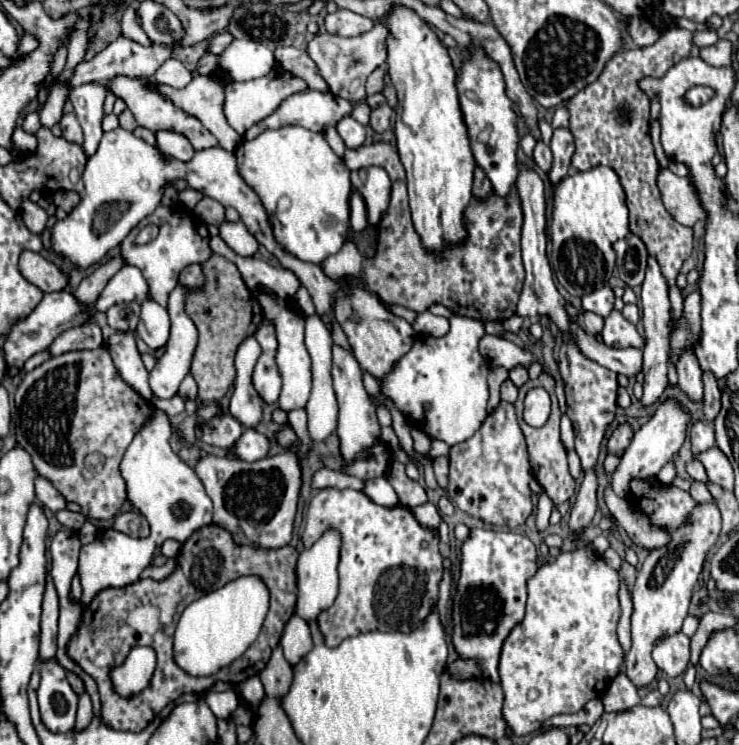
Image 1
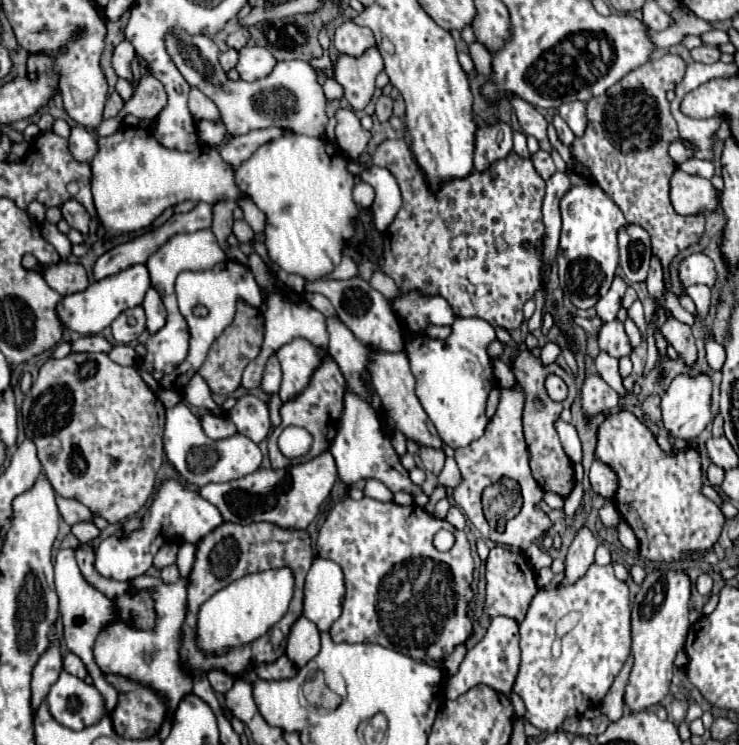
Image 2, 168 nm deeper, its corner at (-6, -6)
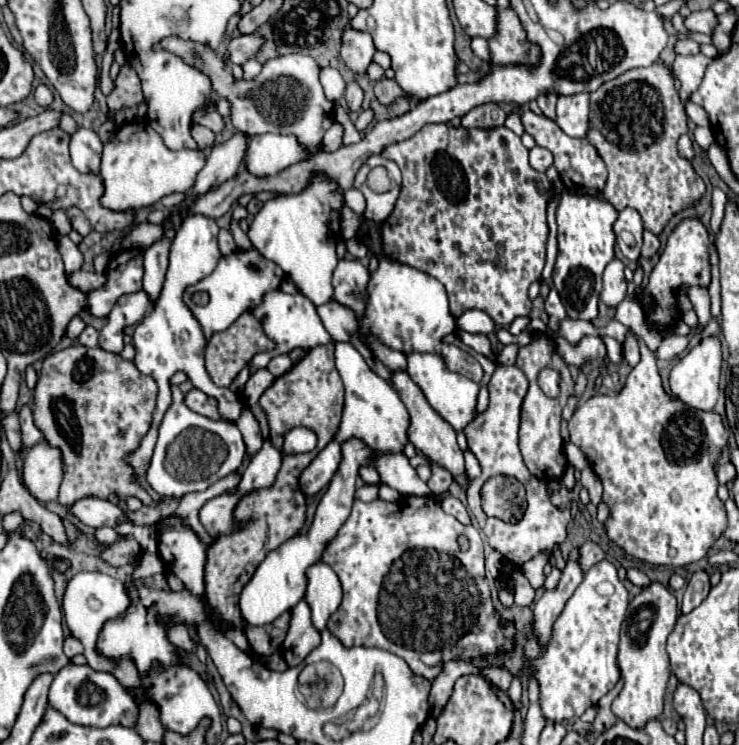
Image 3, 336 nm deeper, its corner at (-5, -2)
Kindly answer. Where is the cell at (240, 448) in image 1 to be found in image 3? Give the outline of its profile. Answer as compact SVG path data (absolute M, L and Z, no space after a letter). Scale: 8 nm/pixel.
M172 385L172 397L174 401L158 429L158 443L146 471L146 481L158 495L180 499L186 493L208 489L214 481L236 473L244 461L246 445L234 423L222 419L214 421L188 409L178 385Z

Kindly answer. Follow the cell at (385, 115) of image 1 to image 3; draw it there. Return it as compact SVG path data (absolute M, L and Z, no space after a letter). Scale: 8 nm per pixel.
M380 79L376 85L374 85L374 95L376 95L376 99L380 101L380 103L384 103L384 105L390 105L394 99L398 99L398 97L408 97L408 99L412 99L406 91L402 91L402 87L396 83L396 79Z

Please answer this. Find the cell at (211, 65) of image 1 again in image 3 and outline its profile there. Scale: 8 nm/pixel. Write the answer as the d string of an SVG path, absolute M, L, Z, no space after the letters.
M248 33L248 35L238 35L230 41L230 61L236 65L244 65L248 59L258 55L258 49L262 47L262 37L258 33Z

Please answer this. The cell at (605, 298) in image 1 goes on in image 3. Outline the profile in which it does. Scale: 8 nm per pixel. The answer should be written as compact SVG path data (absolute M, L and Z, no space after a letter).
M612 259L610 265L606 265L602 275L602 295L600 299L608 307L616 307L626 297L626 279L624 279L624 263L620 259Z

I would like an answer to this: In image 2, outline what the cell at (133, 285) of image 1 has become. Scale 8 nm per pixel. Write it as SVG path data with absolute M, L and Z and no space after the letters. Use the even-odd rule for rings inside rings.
M133 265L131 269L125 269L113 277L107 277L103 281L97 281L97 283L91 283L85 291L81 293L73 293L73 295L65 295L61 299L61 303L57 305L57 317L59 321L71 329L71 331L77 331L81 335L97 335L101 333L105 327L109 327L113 323L113 319L125 311L125 309L131 309L131 307L137 307L143 303L143 297L147 293L147 289L151 287L149 283L149 273L147 273L147 267L145 265ZM71 319L79 319L79 327L75 321Z

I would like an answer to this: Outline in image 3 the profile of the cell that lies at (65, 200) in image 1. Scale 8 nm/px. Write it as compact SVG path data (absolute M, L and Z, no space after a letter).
M70 207L70 209L66 211L66 215L68 215L70 223L72 223L72 229L76 229L76 231L78 231L82 237L86 237L86 235L92 231L90 223L86 221L84 213L82 213L78 207Z

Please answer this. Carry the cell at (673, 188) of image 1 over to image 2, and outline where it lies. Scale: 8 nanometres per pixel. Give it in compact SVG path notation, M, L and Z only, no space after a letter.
M677 169L671 177L671 205L679 215L709 215L721 205L721 191L709 179L687 175Z

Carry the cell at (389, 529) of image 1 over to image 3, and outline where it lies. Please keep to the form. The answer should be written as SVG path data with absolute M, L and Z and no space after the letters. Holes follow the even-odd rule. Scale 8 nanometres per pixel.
M406 495L394 503L382 499L364 503L356 499L350 517L328 543L322 561L334 569L344 589L340 607L328 619L328 631L338 637L344 647L364 645L390 651L402 657L414 675L426 675L430 681L434 673L424 673L424 667L440 671L442 665L452 659L472 661L514 649L516 627L510 621L502 621L492 605L484 575L480 533L474 525L462 525L456 517L444 513L440 503L432 497ZM460 535L468 539L470 547L466 551L458 545Z

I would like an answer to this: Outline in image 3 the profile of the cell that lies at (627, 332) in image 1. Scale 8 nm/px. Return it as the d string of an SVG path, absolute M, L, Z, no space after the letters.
M556 337L556 345L558 345L558 353L560 357L568 363L574 365L576 369L582 369L586 363L594 361L594 359L602 359L606 357L606 345L602 343L602 339L596 337L582 337L576 345L568 343L564 337Z

